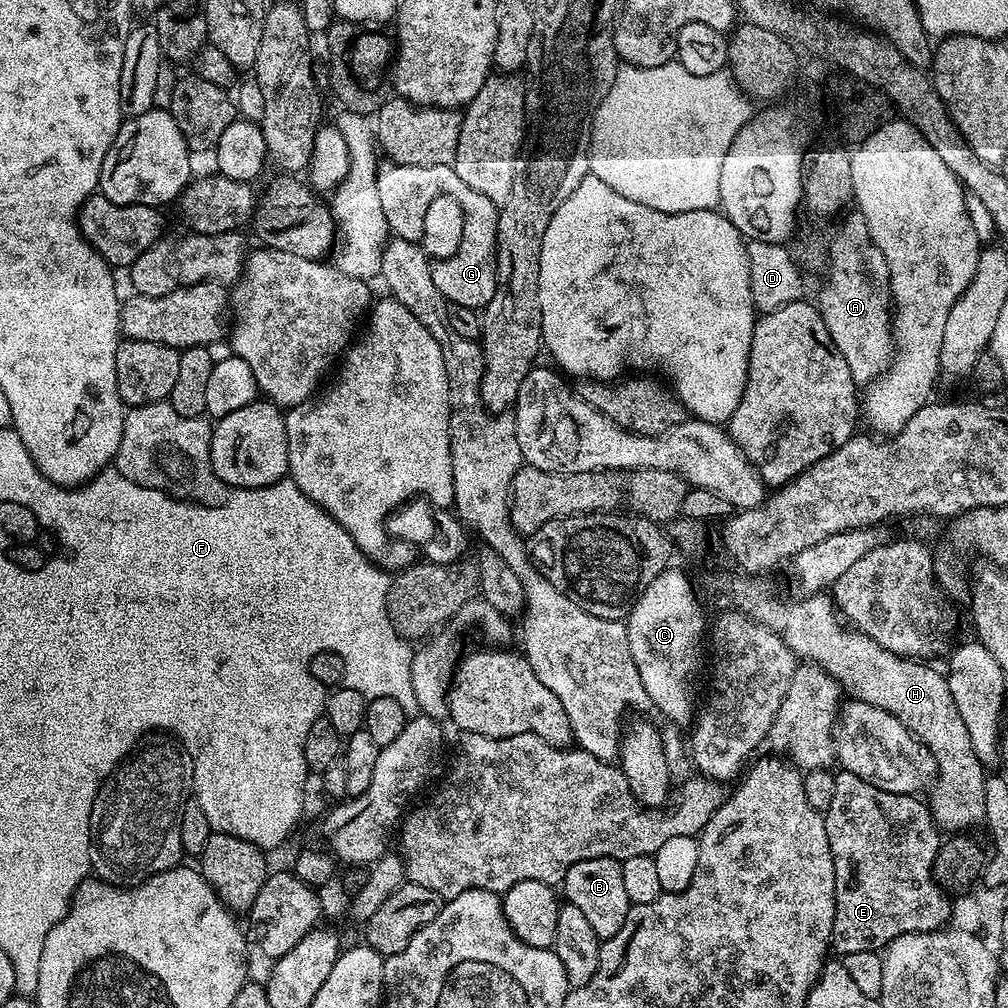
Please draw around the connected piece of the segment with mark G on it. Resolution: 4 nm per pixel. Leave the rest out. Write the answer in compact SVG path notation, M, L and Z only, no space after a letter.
M384 162L376 169L376 185L388 232L402 240L423 241L426 210L430 202L434 202L434 198L449 196L458 202L458 206L462 206L464 215L462 242L453 256L432 264L432 277L434 286L438 286L438 290L449 304L484 309L496 293L496 239L500 218L498 205L490 202L486 194L470 190L470 186L466 186L466 182L458 178L452 164L406 166Z

